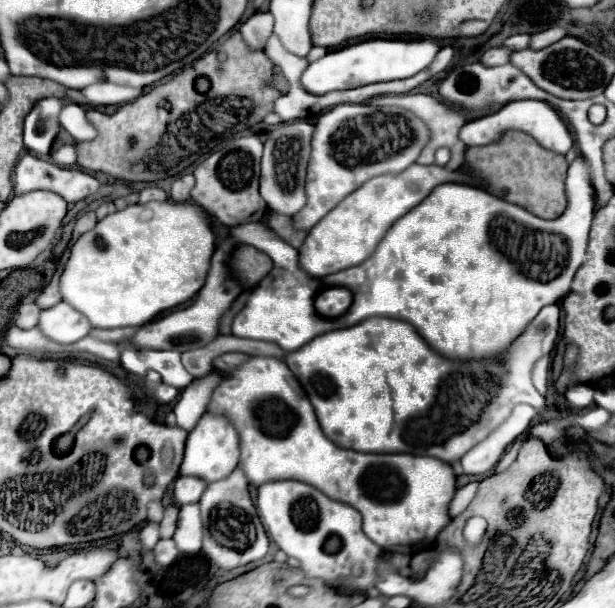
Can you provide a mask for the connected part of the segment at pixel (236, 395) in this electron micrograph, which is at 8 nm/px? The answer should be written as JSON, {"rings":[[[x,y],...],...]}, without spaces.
{"rings":[[[252,356],[230,376],[224,376],[222,386],[218,386],[212,396],[208,412],[228,416],[240,432],[242,454],[238,466],[246,472],[248,482],[252,486],[260,486],[266,480],[302,480],[318,488],[332,500],[356,508],[362,514],[366,536],[384,552],[416,554],[424,548],[432,548],[438,532],[450,522],[448,504],[456,492],[456,476],[452,466],[442,464],[442,460],[434,460],[430,456],[362,454],[338,448],[324,436],[310,400],[300,394],[294,384],[300,382],[282,360]]]}

